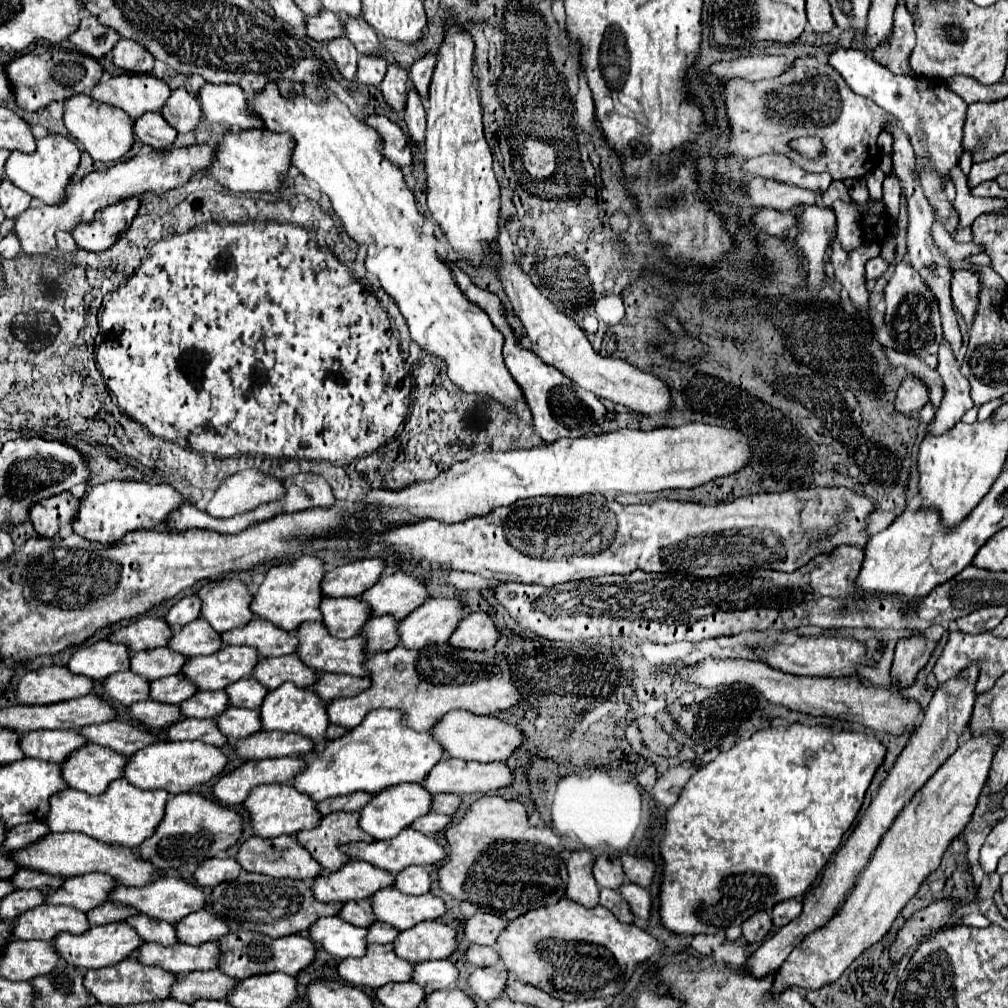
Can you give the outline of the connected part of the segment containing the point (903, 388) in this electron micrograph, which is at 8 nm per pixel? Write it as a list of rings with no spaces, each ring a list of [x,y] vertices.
[[[906,377],[896,393],[894,409],[896,413],[916,413],[928,403],[928,389],[924,389],[924,383],[918,383],[914,377]]]

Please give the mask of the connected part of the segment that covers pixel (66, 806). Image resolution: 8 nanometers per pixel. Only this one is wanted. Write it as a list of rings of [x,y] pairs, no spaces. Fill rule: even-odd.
[[[116,779],[108,785],[104,793],[98,797],[86,795],[76,789],[58,791],[50,797],[50,809],[46,813],[44,823],[54,833],[64,831],[78,831],[84,835],[90,835],[102,843],[116,843],[124,847],[138,847],[144,839],[148,839],[156,825],[160,823],[164,815],[168,793],[160,789],[144,791],[138,787],[132,787],[126,779]]]

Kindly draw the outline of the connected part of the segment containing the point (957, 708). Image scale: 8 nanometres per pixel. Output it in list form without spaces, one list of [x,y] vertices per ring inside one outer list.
[[[968,667],[964,671],[964,675],[960,675],[956,679],[950,679],[948,683],[942,683],[936,689],[936,693],[932,695],[930,705],[926,707],[922,725],[916,729],[916,733],[910,737],[908,745],[904,747],[904,751],[896,759],[892,771],[888,773],[888,777],[882,783],[876,799],[870,803],[866,815],[862,817],[862,821],[858,823],[854,833],[848,837],[848,841],[836,853],[834,861],[826,867],[820,885],[816,889],[810,889],[810,897],[802,901],[804,903],[802,913],[796,919],[792,919],[788,925],[784,925],[782,929],[772,933],[748,959],[746,965],[756,977],[764,977],[764,973],[770,973],[772,969],[778,969],[784,963],[784,959],[792,953],[792,949],[798,947],[800,941],[808,933],[816,931],[828,919],[832,919],[832,915],[836,915],[838,907],[844,903],[846,895],[852,891],[858,875],[868,865],[874,849],[878,847],[882,835],[890,829],[896,815],[914,797],[914,793],[932,777],[932,773],[936,773],[938,767],[960,747],[960,737],[966,731],[964,727],[968,727],[968,723],[970,723],[972,705],[974,705],[974,697],[976,697],[976,693],[972,691],[972,683],[976,683],[976,667]]]

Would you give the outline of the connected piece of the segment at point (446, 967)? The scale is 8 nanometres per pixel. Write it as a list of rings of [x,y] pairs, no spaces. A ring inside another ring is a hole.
[[[422,961],[412,971],[412,981],[422,985],[426,993],[454,987],[456,977],[458,971],[450,961]]]

